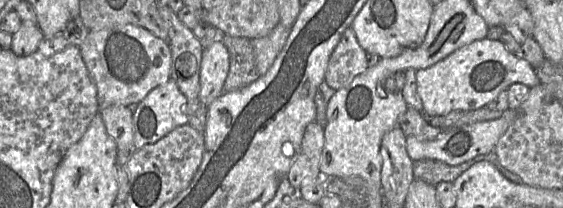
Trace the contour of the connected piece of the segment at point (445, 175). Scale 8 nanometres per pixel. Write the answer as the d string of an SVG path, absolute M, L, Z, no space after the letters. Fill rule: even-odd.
M495 150L487 154L478 155L475 158L456 166L445 164L441 161L423 159L412 162L414 179L436 186L440 182L453 183L460 175L471 168L474 164L487 161L494 165L500 173L515 184L522 184L520 176L504 168L496 155Z

